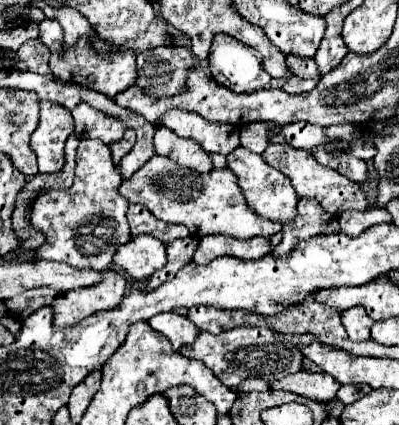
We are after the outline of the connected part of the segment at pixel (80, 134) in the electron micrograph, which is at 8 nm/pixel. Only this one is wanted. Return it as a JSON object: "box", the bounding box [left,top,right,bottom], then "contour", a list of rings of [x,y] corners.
{"box":[71,102,125,146],"contour":[[[85,102],[77,104],[71,114],[75,120],[77,138],[97,138],[109,146],[109,144],[117,142],[125,132],[125,126],[117,118],[113,120],[111,116],[101,114],[99,110],[91,108]]]}

